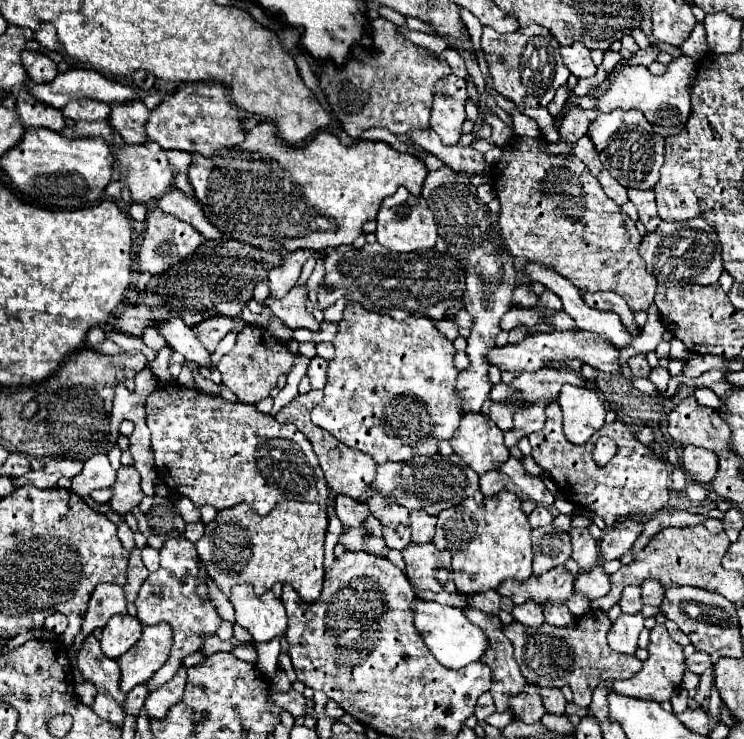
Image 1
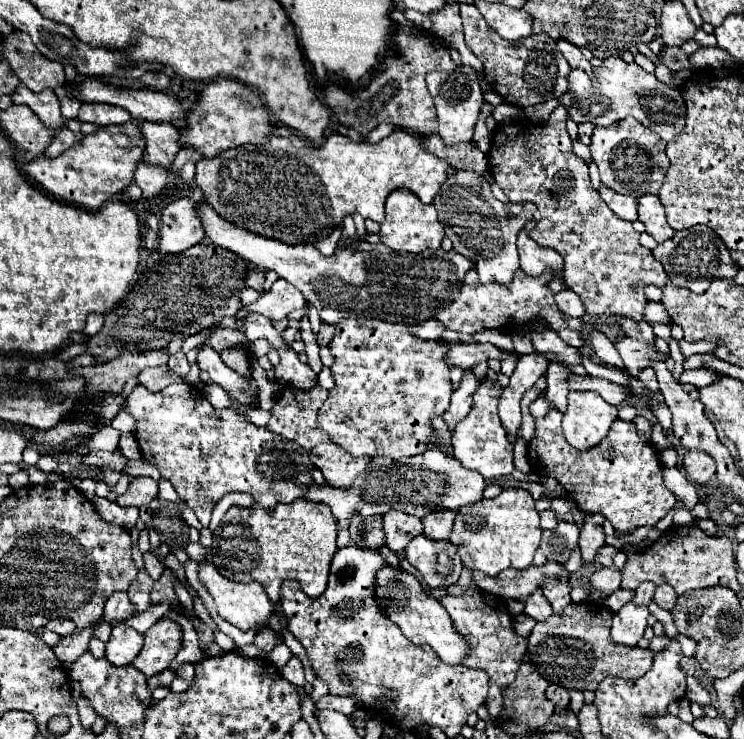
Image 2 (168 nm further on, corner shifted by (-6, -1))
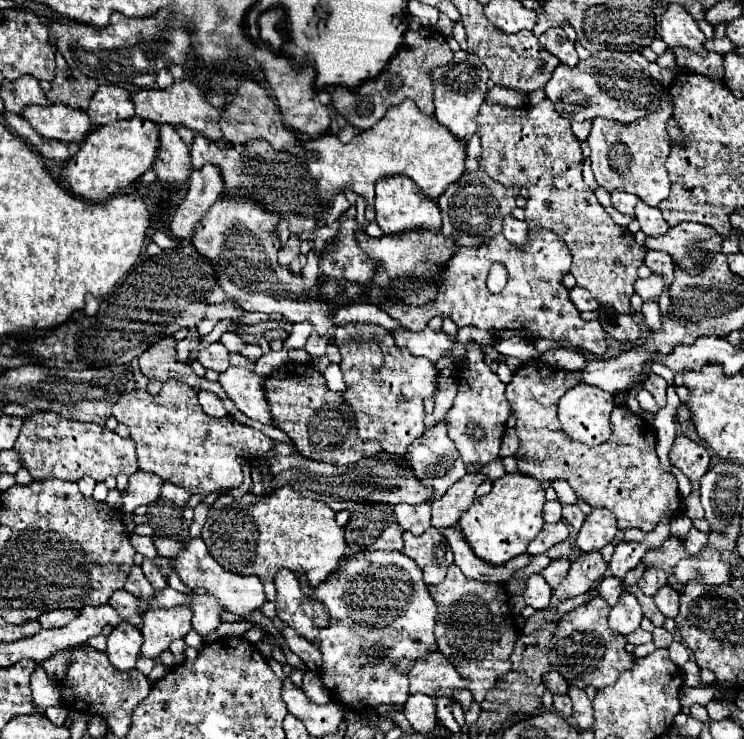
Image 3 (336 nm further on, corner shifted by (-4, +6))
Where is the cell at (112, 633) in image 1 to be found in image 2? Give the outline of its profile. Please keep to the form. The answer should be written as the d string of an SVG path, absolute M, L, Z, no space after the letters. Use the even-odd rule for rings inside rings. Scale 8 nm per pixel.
M119 623L113 627L111 639L107 641L105 659L117 667L131 665L133 659L139 655L141 647L143 647L143 635L127 627L125 623Z

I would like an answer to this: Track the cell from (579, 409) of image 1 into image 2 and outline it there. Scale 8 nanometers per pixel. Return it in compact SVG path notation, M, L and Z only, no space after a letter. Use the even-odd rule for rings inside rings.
M569 391L569 405L563 413L563 435L579 451L599 445L617 419L617 407L593 391Z

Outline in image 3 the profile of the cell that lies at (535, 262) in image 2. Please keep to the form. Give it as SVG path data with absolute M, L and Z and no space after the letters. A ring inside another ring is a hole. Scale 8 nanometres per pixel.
M505 216L503 220L503 236L515 244L515 246L525 246L529 244L529 226L525 220L517 220L513 216Z

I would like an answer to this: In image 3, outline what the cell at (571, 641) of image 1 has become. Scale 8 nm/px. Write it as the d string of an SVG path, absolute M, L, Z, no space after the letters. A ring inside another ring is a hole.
M593 598L589 604L577 606L575 610L563 614L551 638L547 658L565 680L581 678L589 686L611 686L621 672L633 668L635 656L625 650L625 636L613 632L607 624L609 604L603 598Z

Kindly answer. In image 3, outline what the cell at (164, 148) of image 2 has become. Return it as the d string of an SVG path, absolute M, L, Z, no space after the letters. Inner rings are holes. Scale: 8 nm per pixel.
M159 124L159 152L153 170L161 182L183 182L189 178L191 156L185 142L171 124Z

